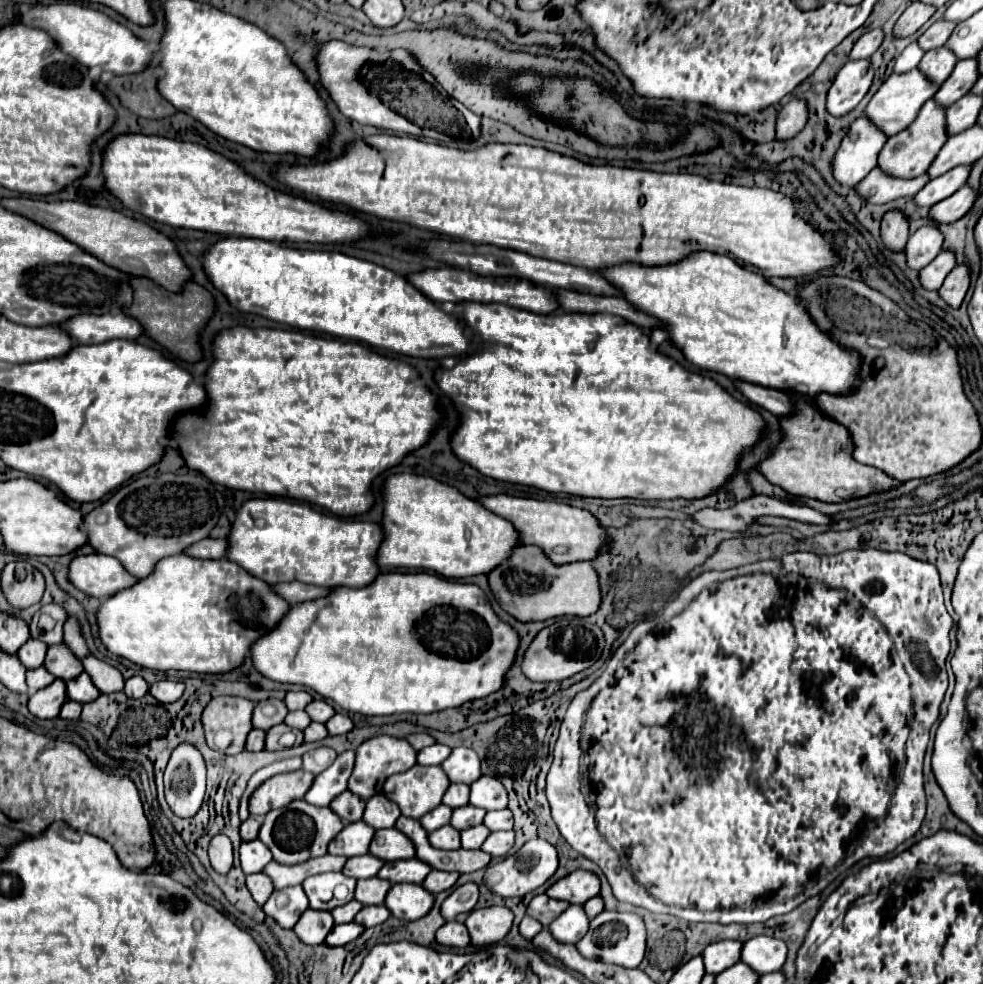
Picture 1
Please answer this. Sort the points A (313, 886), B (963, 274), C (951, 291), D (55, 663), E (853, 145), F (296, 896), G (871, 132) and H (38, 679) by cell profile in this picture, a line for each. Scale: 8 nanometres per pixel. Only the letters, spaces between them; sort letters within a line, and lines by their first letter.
A
B C
D
E G
F
H

